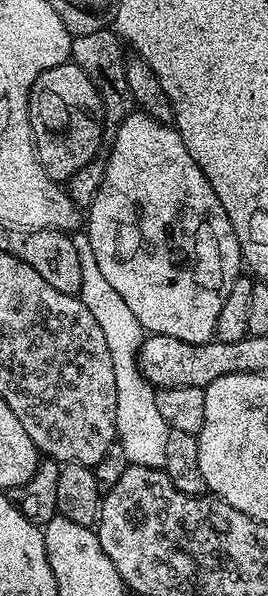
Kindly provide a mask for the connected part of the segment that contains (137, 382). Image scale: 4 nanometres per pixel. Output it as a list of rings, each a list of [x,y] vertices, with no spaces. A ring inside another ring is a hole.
[[[73,235],[72,241],[74,246],[78,246],[78,262],[82,262],[82,286],[78,293],[80,301],[86,306],[86,310],[90,310],[90,314],[94,314],[98,327],[101,328],[102,334],[106,337],[106,347],[110,350],[110,362],[114,362],[118,443],[122,446],[122,450],[126,450],[129,465],[147,464],[150,468],[163,469],[166,462],[166,434],[169,427],[166,418],[162,418],[162,414],[158,410],[156,389],[146,379],[140,367],[140,347],[143,346],[146,335],[144,327],[142,322],[138,322],[135,314],[130,314],[130,306],[126,306],[126,302],[118,294],[118,290],[114,290],[114,286],[110,286],[110,282],[106,282],[106,278],[102,275],[102,270],[98,266],[98,261],[94,258],[94,250],[90,250],[88,235]]]

